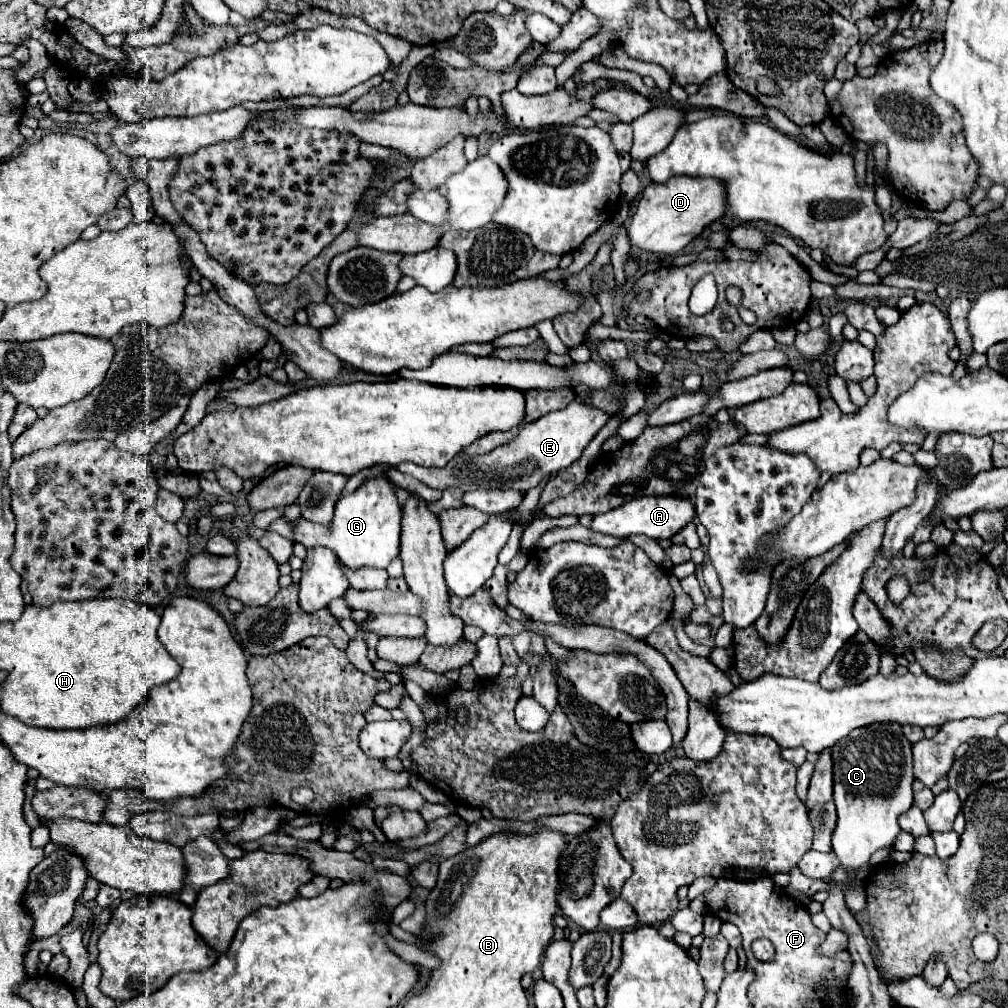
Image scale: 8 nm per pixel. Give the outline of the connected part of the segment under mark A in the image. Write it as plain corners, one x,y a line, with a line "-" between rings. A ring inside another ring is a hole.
644,496
630,500
628,504
622,504
620,508
594,516
592,520
592,530
600,534
608,534
614,538
628,538
634,534
642,534
654,540
668,540
672,538
678,530
682,530
688,522
694,520
694,506
690,500
684,498
674,498
674,496

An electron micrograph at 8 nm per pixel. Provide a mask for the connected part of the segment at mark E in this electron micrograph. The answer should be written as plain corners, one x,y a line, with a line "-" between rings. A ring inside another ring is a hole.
576,398
568,408
560,412
550,412
540,420
526,424
516,440
496,448
484,456
454,456
444,468
420,468
412,462
398,464
396,468
402,474
410,474
416,480
432,486
432,488
460,488
464,492
476,490
478,486
484,488
516,488
516,490
530,490
534,488
546,474
554,474
562,468
568,468
574,460
580,458
580,452
590,444
590,440
598,434
598,430
610,420
608,412
592,406
584,398

